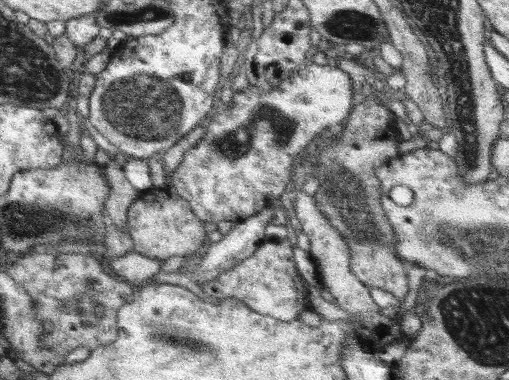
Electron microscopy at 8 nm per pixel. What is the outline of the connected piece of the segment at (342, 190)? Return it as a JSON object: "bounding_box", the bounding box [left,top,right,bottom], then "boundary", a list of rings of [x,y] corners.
{"bounding_box":[306,89,408,303],"boundary":[[[366,89],[365,93],[366,99],[364,102],[354,105],[354,110],[351,110],[347,117],[348,120],[345,120],[344,134],[338,140],[336,146],[330,147],[326,152],[320,154],[315,149],[323,149],[328,143],[321,139],[317,140],[306,158],[306,162],[310,163],[312,160],[316,162],[320,159],[318,168],[314,173],[314,176],[321,177],[320,188],[314,195],[314,199],[316,200],[317,208],[348,244],[351,253],[350,269],[352,273],[369,289],[372,287],[383,289],[396,296],[396,299],[401,303],[408,293],[408,267],[394,253],[395,233],[392,229],[392,224],[388,222],[388,218],[386,218],[386,214],[380,205],[381,185],[374,171],[377,167],[384,165],[388,160],[399,155],[398,143],[402,142],[402,137],[391,120],[393,118],[393,116],[390,116],[391,110],[387,108],[386,104],[382,104],[380,100],[372,98],[372,95],[378,95],[378,93],[368,93]]]}

